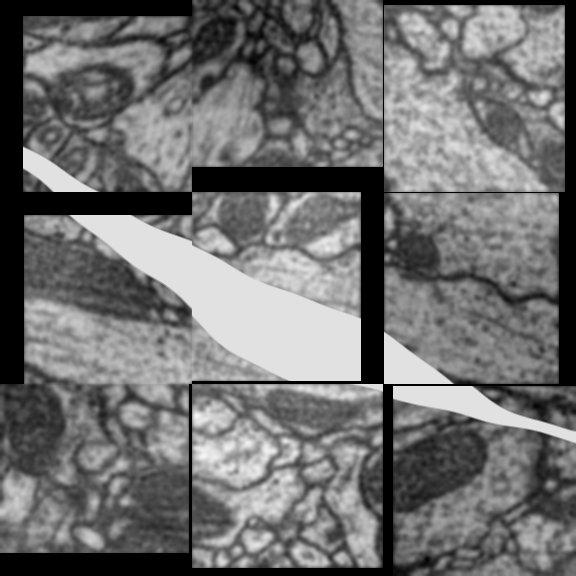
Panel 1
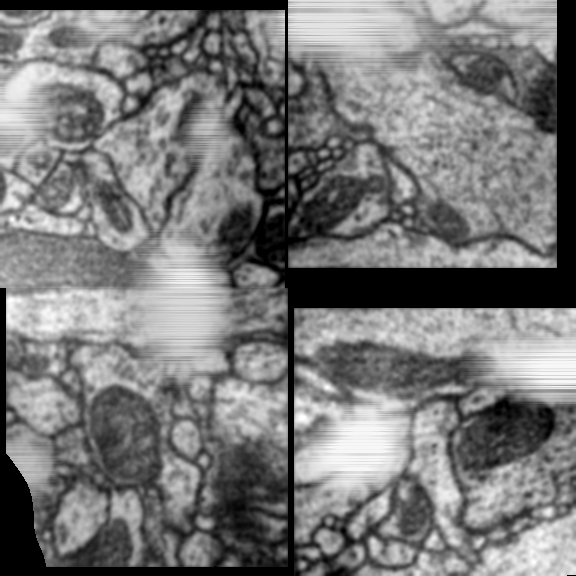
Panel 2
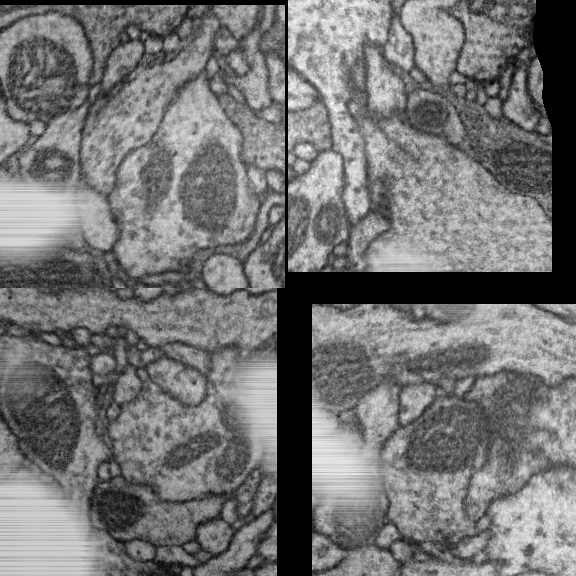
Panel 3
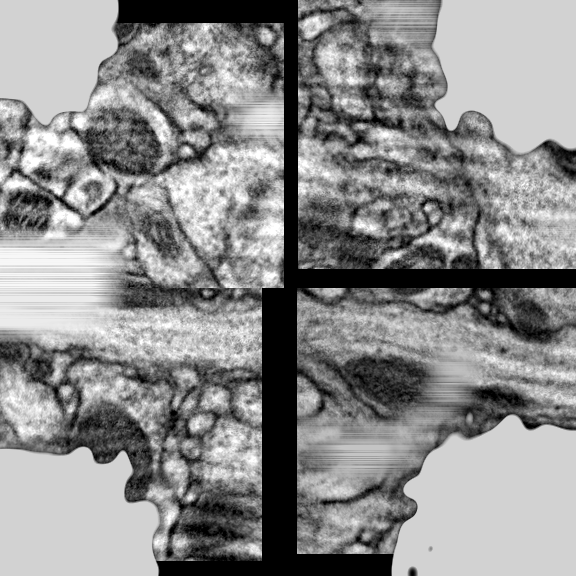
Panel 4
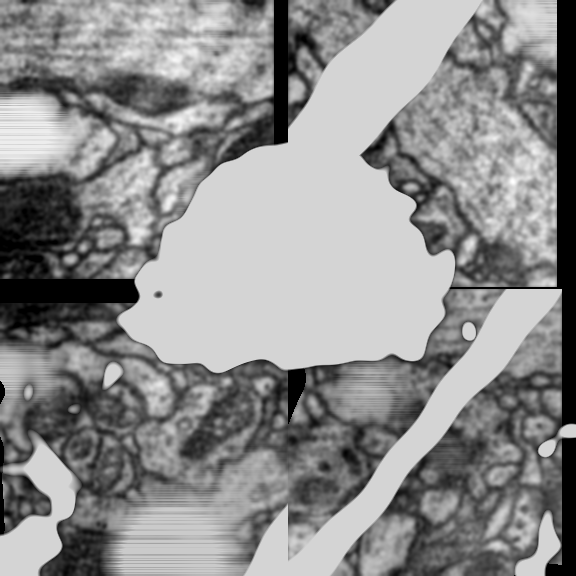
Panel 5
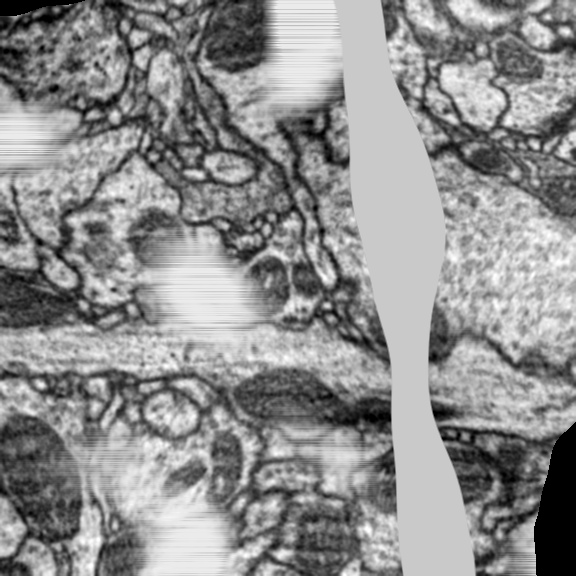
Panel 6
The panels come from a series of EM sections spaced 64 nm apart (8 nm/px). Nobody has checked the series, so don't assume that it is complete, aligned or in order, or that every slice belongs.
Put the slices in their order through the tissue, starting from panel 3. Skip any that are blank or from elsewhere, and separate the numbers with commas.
3, 6, 4, 2, 1, 5

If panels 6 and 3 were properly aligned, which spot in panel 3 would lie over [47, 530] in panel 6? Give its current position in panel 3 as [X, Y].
[38, 461]

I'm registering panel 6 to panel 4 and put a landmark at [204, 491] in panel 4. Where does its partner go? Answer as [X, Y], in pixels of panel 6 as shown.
[123, 520]

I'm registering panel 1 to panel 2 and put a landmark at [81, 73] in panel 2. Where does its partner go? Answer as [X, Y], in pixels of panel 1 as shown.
[112, 43]

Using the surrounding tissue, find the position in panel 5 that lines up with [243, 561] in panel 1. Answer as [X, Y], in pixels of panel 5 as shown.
[89, 262]

